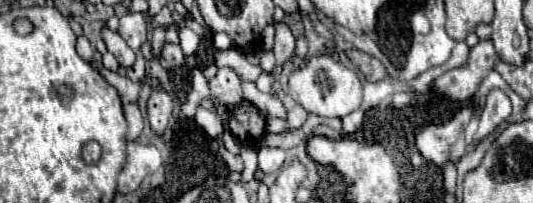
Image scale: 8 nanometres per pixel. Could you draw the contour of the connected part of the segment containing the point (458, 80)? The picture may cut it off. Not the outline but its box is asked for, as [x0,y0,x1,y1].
[434,39,498,101]

